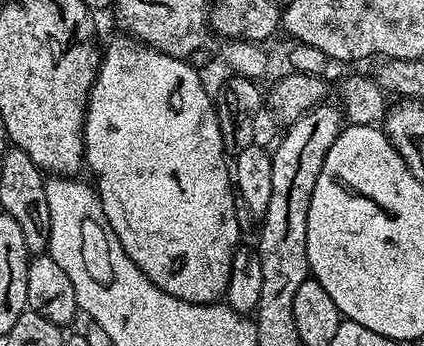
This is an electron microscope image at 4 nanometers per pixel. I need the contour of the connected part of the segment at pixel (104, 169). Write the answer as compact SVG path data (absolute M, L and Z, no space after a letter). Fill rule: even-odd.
M134 37L114 39L105 44L102 51L102 63L98 67L98 76L90 87L90 100L86 103L86 128L82 131L84 140L84 163L92 174L98 178L96 190L98 199L102 202L104 213L108 217L108 225L116 233L124 253L136 261L136 265L164 293L186 303L216 303L226 294L229 285L230 262L234 251L240 247L240 232L237 225L236 188L232 182L232 171L228 166L228 155L224 141L220 137L220 121L216 117L214 99L206 92L202 79L196 68L186 59L176 57L156 50Z

